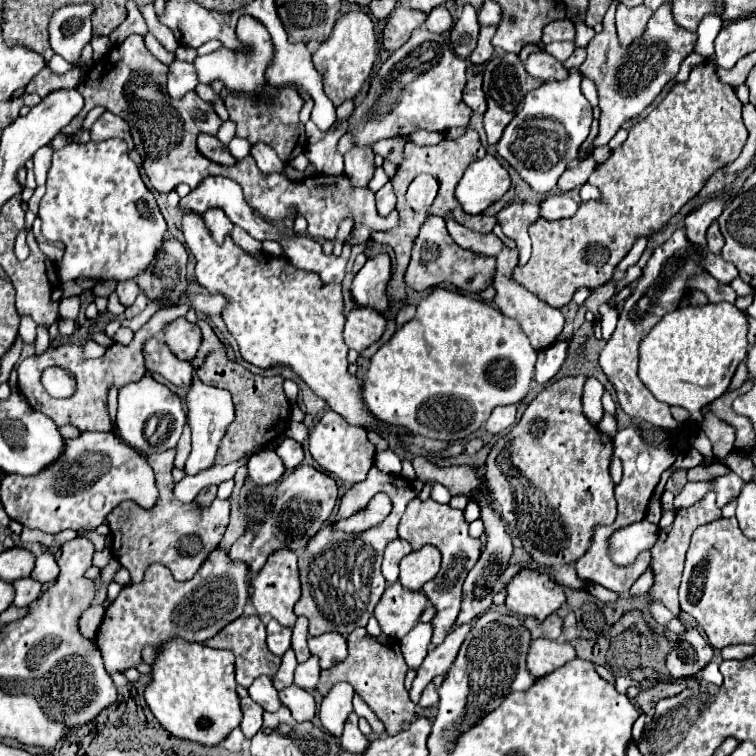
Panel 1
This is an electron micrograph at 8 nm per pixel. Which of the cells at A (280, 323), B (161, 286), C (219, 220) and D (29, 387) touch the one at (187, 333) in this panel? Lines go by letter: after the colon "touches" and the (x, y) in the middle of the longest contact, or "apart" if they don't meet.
A: apart
B: apart
C: apart
D: touches (169, 322)

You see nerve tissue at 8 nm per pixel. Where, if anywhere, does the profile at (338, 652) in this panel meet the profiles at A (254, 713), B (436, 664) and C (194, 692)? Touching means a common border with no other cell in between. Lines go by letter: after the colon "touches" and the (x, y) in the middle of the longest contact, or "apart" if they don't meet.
A: apart
B: apart
C: apart

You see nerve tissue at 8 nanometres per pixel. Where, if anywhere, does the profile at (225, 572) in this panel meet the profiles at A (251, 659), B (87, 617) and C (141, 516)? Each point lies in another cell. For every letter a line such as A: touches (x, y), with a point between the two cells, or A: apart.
A: touches (222, 627)
B: touches (100, 623)
C: touches (171, 571)

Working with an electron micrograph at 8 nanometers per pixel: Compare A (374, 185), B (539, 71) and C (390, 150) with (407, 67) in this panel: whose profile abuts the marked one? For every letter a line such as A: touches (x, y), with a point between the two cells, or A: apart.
A: touches (371, 178)
B: apart
C: touches (382, 139)

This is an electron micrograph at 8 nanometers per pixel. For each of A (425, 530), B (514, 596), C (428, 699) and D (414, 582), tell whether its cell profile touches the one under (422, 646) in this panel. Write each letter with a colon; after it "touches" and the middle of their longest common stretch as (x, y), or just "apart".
A: touches (431, 635)
B: apart
C: apart
D: apart

